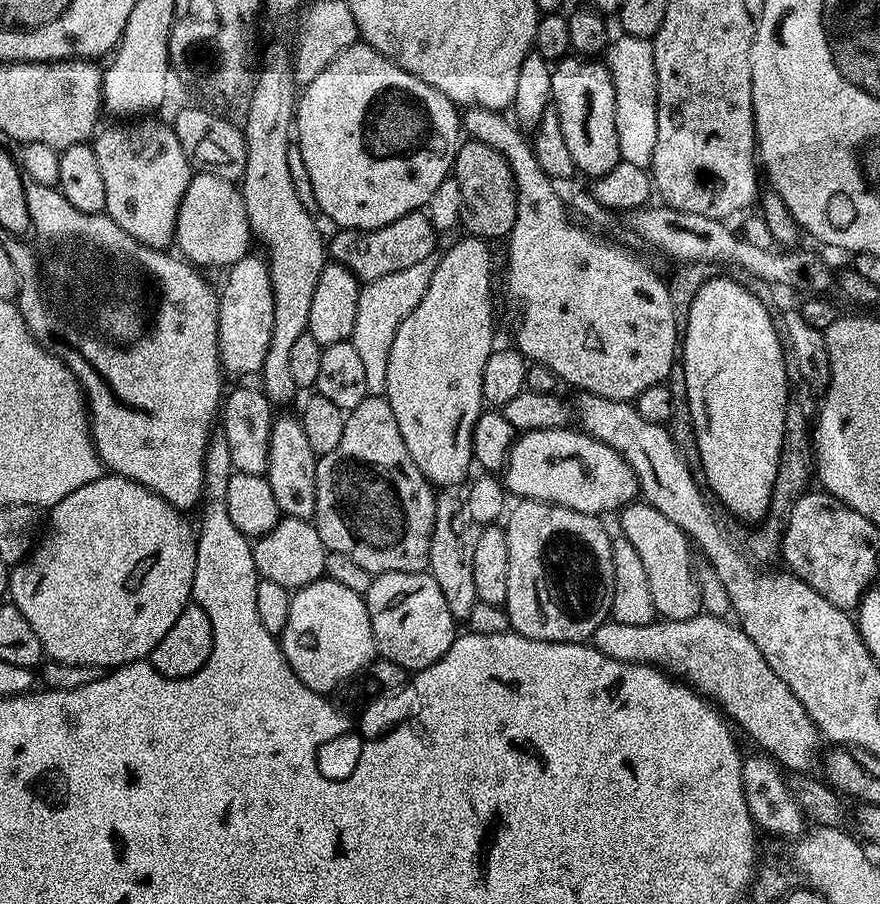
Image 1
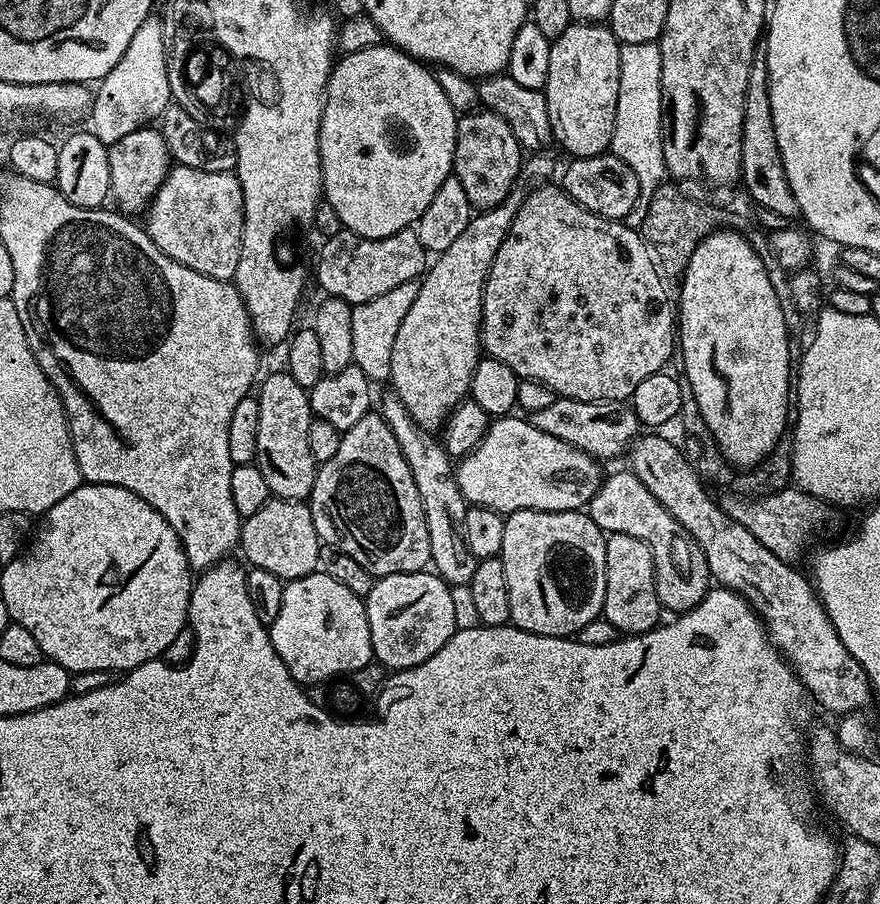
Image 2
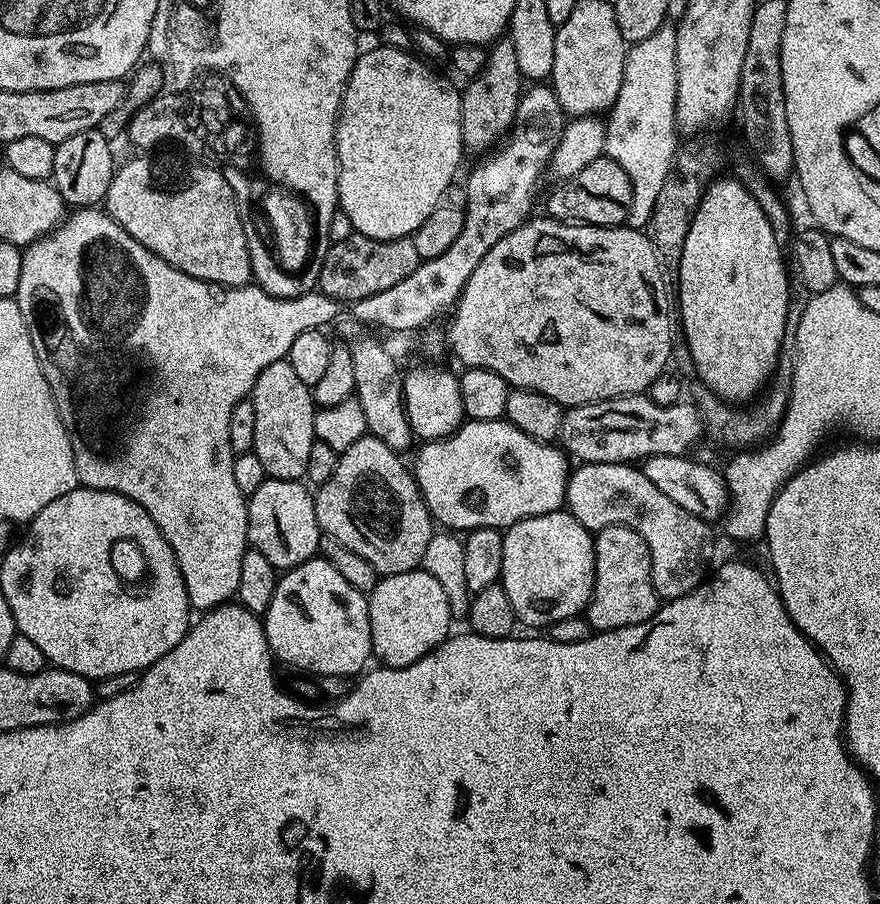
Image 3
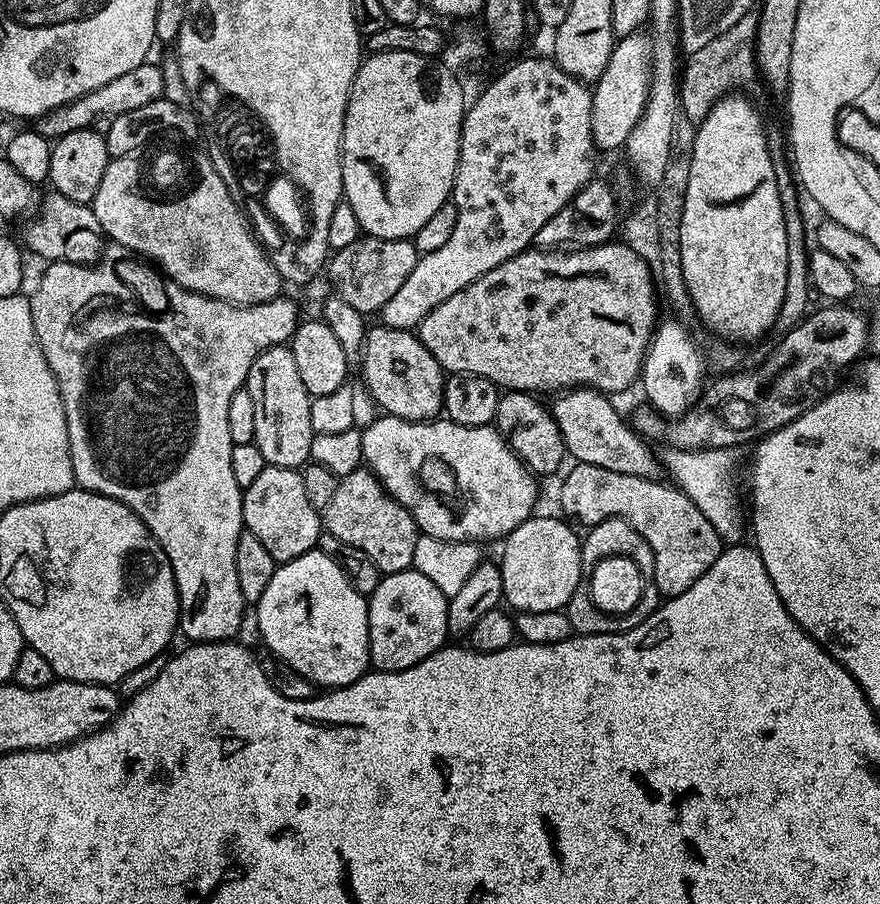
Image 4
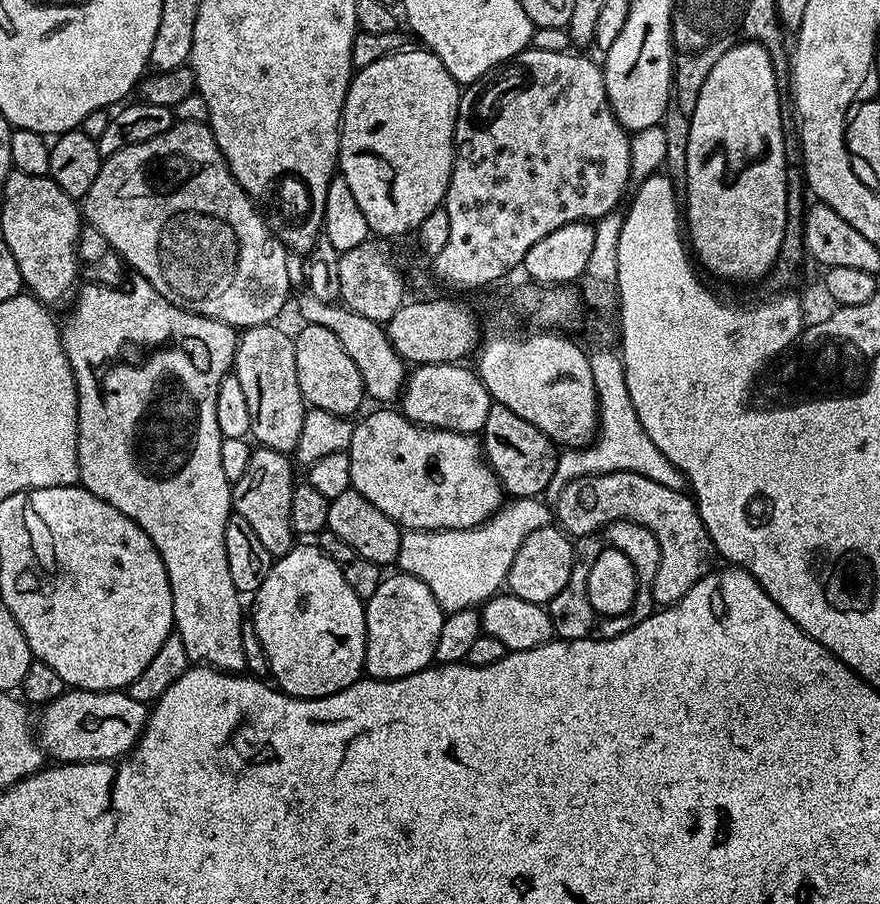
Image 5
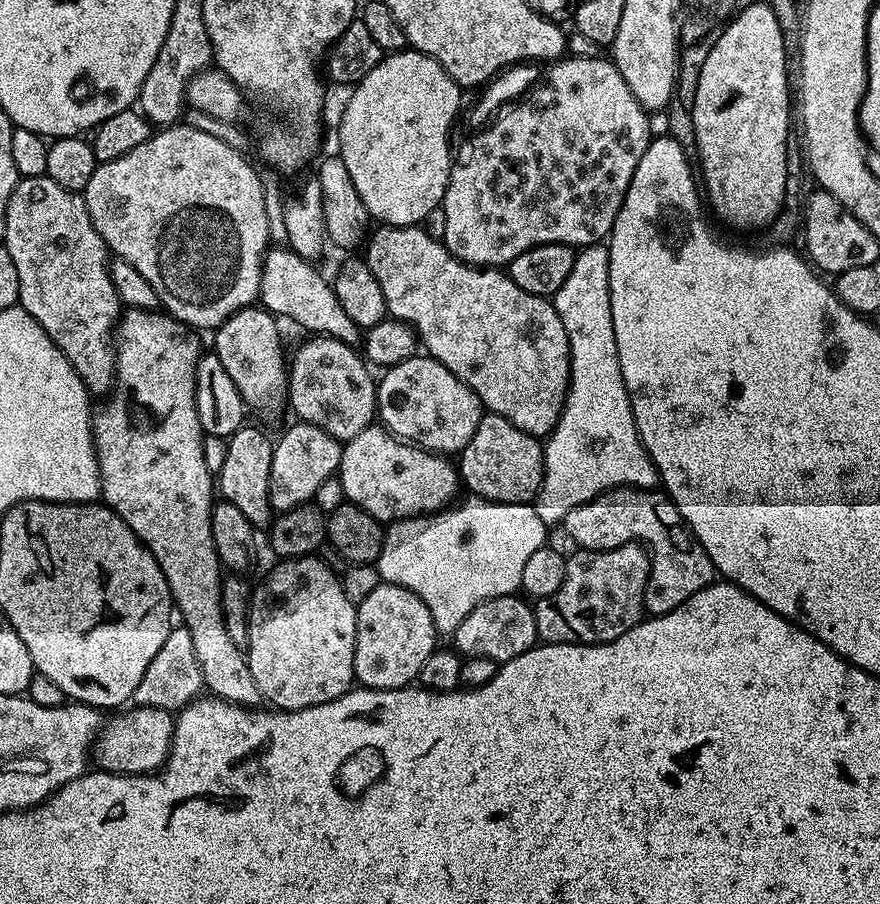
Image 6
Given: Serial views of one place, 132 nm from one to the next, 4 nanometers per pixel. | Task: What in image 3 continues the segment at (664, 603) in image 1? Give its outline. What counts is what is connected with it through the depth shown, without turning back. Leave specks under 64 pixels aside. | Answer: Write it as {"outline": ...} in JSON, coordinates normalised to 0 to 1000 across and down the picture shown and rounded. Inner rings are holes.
{"outline":[[[659,513],[656,519],[645,529],[644,565],[669,586],[706,580],[730,591],[730,600],[734,600],[741,614],[741,643],[751,665],[775,662],[800,645],[807,633],[805,623],[809,619],[809,588],[805,585],[808,584],[806,576],[789,573],[789,569],[775,564],[775,560],[769,560],[761,551],[757,551],[757,546],[752,546],[752,542],[748,542],[748,538],[743,538],[743,533],[734,529],[731,520],[718,513]]]}

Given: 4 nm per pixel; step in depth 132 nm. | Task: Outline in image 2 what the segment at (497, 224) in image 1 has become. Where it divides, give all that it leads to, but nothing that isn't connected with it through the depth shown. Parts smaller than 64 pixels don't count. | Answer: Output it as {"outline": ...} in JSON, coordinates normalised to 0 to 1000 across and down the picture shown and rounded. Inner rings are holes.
{"outline":[[[538,122],[528,124],[518,135],[518,165],[514,188],[538,231],[560,230],[570,225],[575,215],[588,207],[593,185],[593,165],[584,144],[565,124]]]}

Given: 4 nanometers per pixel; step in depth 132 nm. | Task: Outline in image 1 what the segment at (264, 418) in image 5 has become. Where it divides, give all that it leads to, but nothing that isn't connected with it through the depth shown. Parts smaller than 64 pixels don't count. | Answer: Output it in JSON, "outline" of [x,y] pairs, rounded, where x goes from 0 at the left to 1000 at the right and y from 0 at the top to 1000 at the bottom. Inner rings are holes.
{"outline":[[[315,459],[307,476],[305,521],[307,542],[311,542],[311,555],[316,555],[323,571],[338,571],[341,575],[355,575],[359,569],[359,511],[360,502],[352,498],[348,476],[343,476],[335,459]]]}

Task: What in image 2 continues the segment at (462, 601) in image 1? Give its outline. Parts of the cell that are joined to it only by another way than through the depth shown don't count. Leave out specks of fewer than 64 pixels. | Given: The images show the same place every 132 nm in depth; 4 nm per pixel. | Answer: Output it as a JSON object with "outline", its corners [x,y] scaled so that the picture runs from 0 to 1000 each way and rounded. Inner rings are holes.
{"outline":[[[441,436],[433,447],[431,444],[430,455],[439,471],[443,471],[448,485],[452,485],[452,498],[457,498],[461,515],[466,515],[466,524],[470,524],[470,538],[475,538],[480,564],[484,569],[484,586],[489,586],[490,627],[510,648],[532,647],[539,639],[543,621],[539,613],[534,613],[534,604],[530,604],[530,564],[534,559],[518,532],[515,506],[492,479],[473,470],[466,454],[461,454],[449,436]]]}

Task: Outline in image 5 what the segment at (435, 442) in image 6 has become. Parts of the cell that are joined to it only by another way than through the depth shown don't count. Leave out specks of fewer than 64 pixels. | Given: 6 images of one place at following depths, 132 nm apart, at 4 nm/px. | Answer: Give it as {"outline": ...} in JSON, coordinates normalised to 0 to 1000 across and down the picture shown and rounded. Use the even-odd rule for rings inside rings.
{"outline":[[[475,403],[463,413],[459,431],[452,442],[459,461],[481,473],[501,473],[513,478],[549,479],[552,458],[557,458],[559,437],[535,406],[522,403]]]}

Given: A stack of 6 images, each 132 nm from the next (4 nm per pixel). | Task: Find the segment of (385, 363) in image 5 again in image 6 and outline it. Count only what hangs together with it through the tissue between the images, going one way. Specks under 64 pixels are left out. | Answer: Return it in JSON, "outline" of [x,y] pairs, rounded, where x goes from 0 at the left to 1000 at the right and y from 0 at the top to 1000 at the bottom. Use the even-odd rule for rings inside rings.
{"outline":[[[326,272],[306,273],[298,290],[294,335],[303,341],[310,350],[315,352],[324,350],[325,353],[342,358],[350,366],[350,369],[367,369],[401,383],[408,382],[411,376],[411,364],[393,347],[393,343],[389,343],[382,329],[382,322],[377,320],[376,313],[372,309],[368,311],[367,303],[359,295],[360,293],[356,289],[343,287],[341,282]]]}

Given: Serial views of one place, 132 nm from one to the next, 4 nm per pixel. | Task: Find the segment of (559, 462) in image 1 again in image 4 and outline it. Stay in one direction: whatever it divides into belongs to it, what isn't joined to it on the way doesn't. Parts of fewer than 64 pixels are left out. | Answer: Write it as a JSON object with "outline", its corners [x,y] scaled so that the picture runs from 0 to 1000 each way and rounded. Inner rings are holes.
{"outline":[[[440,458],[428,461],[411,477],[413,512],[466,567],[481,592],[503,597],[568,600],[610,565],[610,528],[589,508],[563,471],[525,471],[508,462],[458,465]]]}

